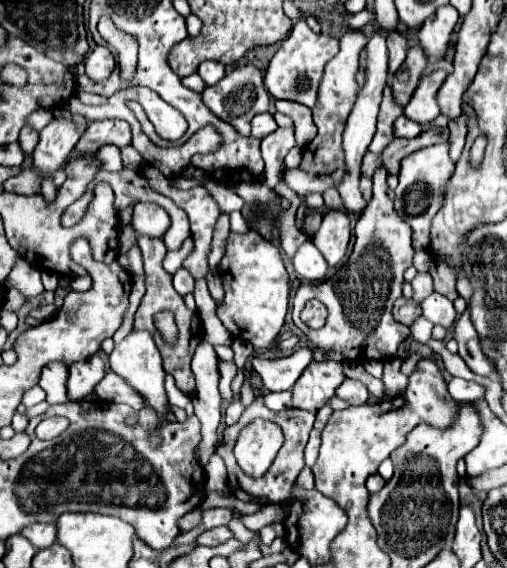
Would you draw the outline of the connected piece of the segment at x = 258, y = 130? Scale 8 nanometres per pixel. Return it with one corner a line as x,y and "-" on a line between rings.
269,112
257,114
257,116
253,118
251,126
253,126
253,130
251,130
251,136
259,138
259,140
261,140
261,138
265,138
267,134
271,134
271,132
275,132
275,130
277,130
277,122
273,120
273,116
271,116

